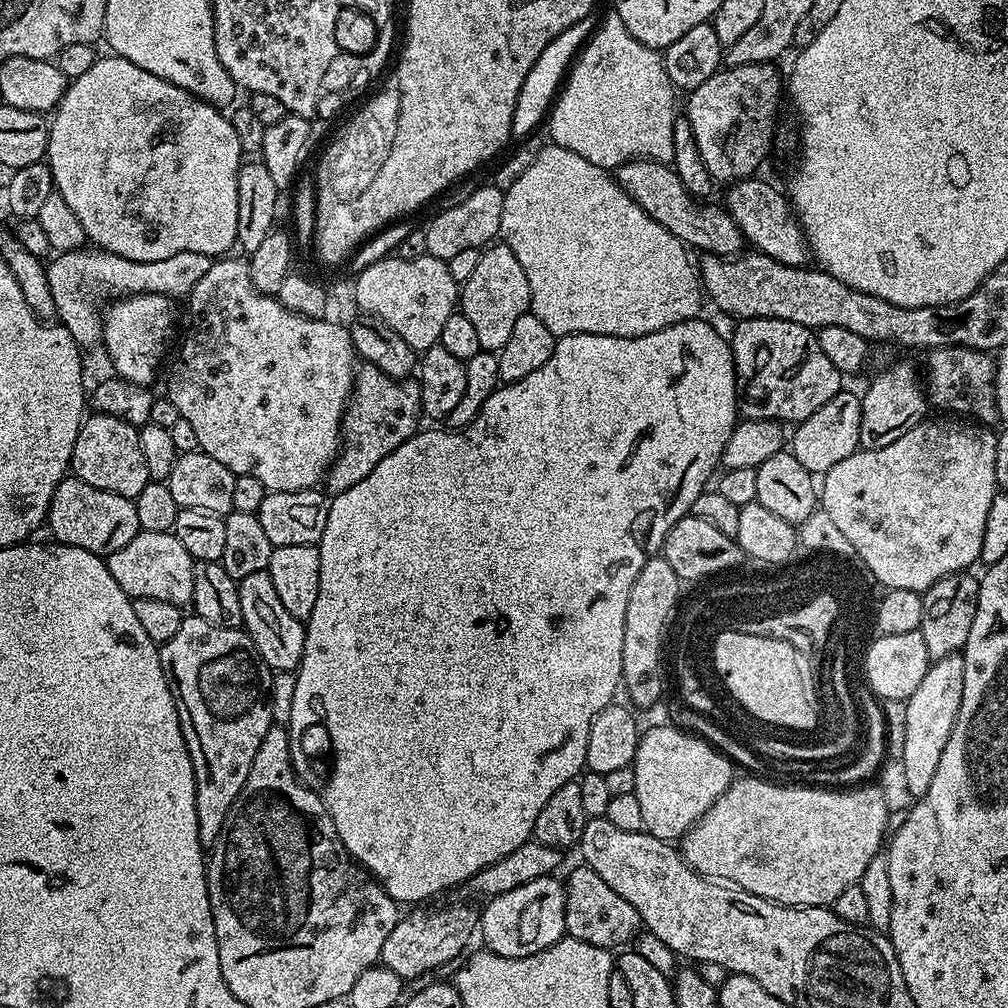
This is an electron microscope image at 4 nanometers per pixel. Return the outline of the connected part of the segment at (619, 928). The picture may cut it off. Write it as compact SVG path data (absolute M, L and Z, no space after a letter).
M579 866L569 874L564 884L564 897L566 898L566 926L565 933L576 940L590 942L590 946L620 950L635 941L642 925L638 910L622 898L622 894L614 894L598 874L587 866Z

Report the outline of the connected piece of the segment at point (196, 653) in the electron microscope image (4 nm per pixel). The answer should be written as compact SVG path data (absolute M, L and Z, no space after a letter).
M195 614L185 615L182 626L178 626L178 634L174 634L170 642L159 645L159 649L162 670L168 679L184 741L192 759L200 842L201 845L211 846L220 837L232 804L250 774L250 766L254 766L254 754L258 754L262 738L266 738L266 734L274 726L269 700L274 673L258 654L247 632L240 628L214 626Z

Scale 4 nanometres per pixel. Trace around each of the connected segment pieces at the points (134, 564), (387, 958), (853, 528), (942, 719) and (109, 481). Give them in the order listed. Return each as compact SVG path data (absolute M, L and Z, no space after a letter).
M139 532L122 550L106 557L114 582L133 598L158 598L161 602L174 602L181 606L192 603L194 594L194 561L191 554L178 542L172 532Z
M471 903L468 904L448 904L445 908L436 908L433 912L427 912L427 907L420 906L412 912L405 915L394 926L394 930L390 930L390 938L386 938L386 943L382 945L382 954L379 963L383 967L394 970L394 974L398 974L401 980L411 982L415 976L424 976L427 972L432 972L435 968L440 968L443 964L448 964L468 943L475 937L478 932L480 922L480 912L472 909Z
M956 418L932 419L921 420L918 426L914 426L914 430L906 430L906 434L902 434L902 438L898 438L898 442L890 442L890 446L882 446L878 450L858 450L850 458L842 458L842 462L838 462L838 466L823 473L822 483L818 488L818 500L822 505L822 510L826 514L830 514L830 518L838 525L838 530L842 530L842 534L846 534L852 551L858 557L860 564L872 572L871 579L885 589L901 588L923 594L927 588L934 586L934 582L955 572L971 569L973 567L971 564L975 565L980 558L982 533L986 530L986 514L990 514L990 502L994 502L998 491L996 486L997 433L991 432L993 430L991 427L981 426L976 422L961 422Z
M960 652L946 654L946 658L931 661L926 670L926 678L918 685L918 690L910 694L906 702L906 750L902 762L906 769L906 791L909 797L919 798L930 790L930 782L938 770L942 750L950 742L950 730L958 718L958 706L962 706L962 686L966 678L966 666Z
M89 415L81 423L74 442L70 472L75 479L98 486L98 490L110 490L110 494L122 494L128 500L135 500L150 483L137 425L128 423L123 416Z

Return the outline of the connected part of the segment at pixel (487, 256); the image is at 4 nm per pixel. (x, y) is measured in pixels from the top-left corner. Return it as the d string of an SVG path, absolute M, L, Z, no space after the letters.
M502 242L485 247L478 258L478 266L475 268L474 274L470 274L470 278L458 292L459 311L464 312L466 318L470 318L475 332L478 333L481 349L486 352L499 353L500 348L506 346L510 333L514 330L514 325L518 323L518 318L522 318L522 314L529 312L531 306L530 282L526 282L526 274L522 271L522 262L518 262L518 258L514 258L514 250L510 250Z

